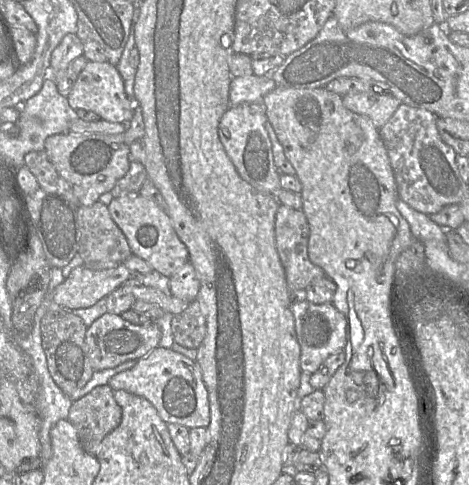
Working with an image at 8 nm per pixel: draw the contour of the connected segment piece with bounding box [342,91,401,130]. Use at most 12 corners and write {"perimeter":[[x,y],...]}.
{"perimeter":[[386,91],[348,93],[348,110],[379,130],[400,100]]}

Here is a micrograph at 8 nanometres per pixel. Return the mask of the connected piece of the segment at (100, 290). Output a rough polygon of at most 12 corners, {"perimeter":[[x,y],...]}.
{"perimeter":[[124,264],[74,268],[52,292],[64,308],[89,308],[132,277]]}

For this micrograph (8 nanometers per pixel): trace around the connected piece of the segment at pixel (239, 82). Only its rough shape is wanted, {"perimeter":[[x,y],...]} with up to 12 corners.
{"perimeter":[[271,75],[233,77],[231,106],[262,103],[278,85]]}

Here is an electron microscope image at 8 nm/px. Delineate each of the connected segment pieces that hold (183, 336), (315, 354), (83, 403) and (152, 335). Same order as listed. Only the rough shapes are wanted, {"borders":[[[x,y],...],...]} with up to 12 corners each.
{"borders":[[[197,299],[173,316],[177,344],[199,348],[206,318]],[[292,303],[301,370],[343,351],[345,317],[332,303]],[[112,388],[72,402],[68,421],[93,455],[121,423]],[[109,312],[85,335],[94,371],[158,347],[155,321],[135,325]]]}

